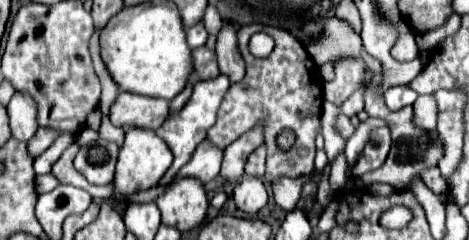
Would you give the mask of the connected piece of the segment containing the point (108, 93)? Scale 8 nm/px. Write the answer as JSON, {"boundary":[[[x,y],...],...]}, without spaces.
{"boundary":[[[98,33],[92,35],[92,41],[90,41],[90,53],[92,53],[92,63],[94,63],[94,69],[96,69],[96,75],[100,77],[100,83],[102,83],[102,101],[100,101],[100,113],[102,115],[108,115],[108,109],[112,107],[112,103],[116,101],[118,93],[120,93],[120,87],[114,83],[112,75],[108,73],[102,57],[100,57],[100,47],[98,47]]]}

